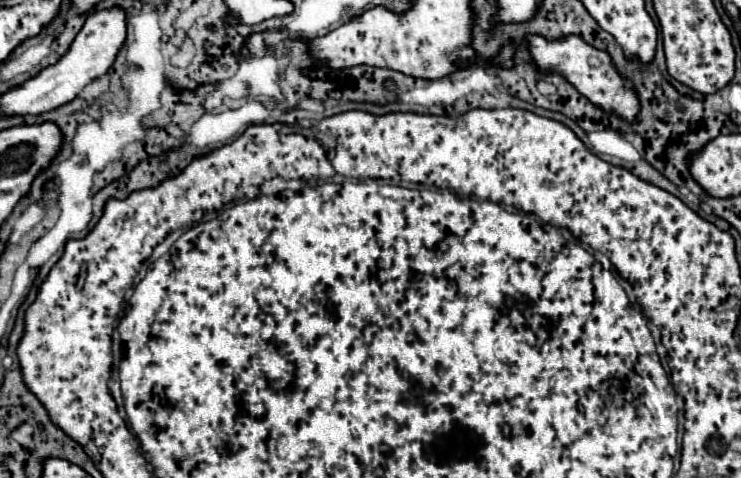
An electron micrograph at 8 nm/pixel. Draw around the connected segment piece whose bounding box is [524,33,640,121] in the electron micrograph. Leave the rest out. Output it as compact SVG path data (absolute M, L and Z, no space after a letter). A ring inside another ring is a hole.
M566 35L558 37L558 41L546 41L546 37L524 37L524 43L530 45L530 57L534 57L534 65L538 69L554 69L554 73L566 77L570 85L578 89L590 103L598 105L598 109L606 109L606 113L618 113L624 121L634 121L640 109L640 101L634 89L626 85L626 79L618 73L614 61L610 61L610 55L606 51L594 49L582 37L578 35Z

